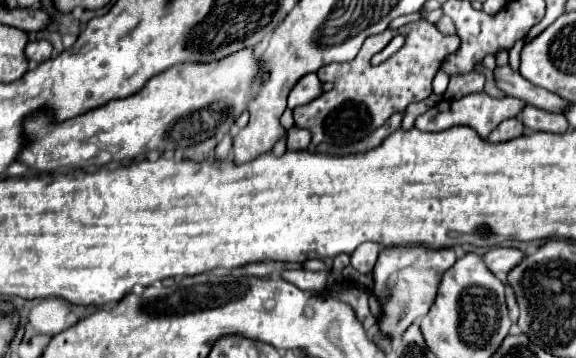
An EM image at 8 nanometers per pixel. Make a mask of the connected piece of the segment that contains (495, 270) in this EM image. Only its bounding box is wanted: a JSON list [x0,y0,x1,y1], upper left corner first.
[482,248,524,278]

